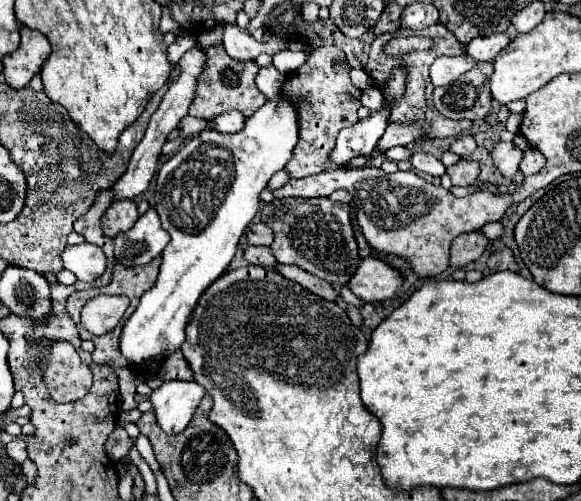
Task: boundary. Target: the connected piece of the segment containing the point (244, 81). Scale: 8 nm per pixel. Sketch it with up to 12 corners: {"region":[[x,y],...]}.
{"region":[[205,48],[205,72],[189,116],[213,120],[265,104],[255,60],[237,62]]}

